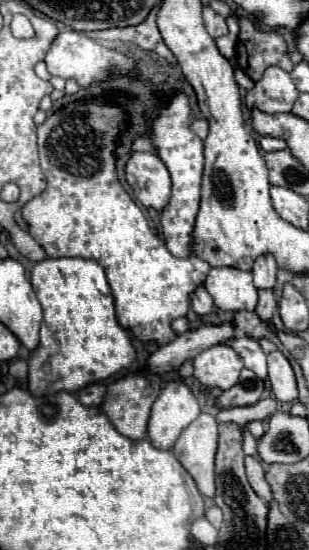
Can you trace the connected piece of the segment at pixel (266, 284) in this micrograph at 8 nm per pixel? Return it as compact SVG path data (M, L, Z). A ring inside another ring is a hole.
M265 253L259 255L253 263L253 283L257 289L273 289L275 287L275 275L277 275L277 263L275 257Z

